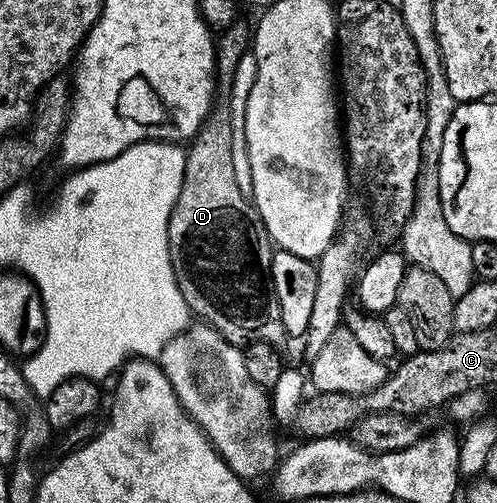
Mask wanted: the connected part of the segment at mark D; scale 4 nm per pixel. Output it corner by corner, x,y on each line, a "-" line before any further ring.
237,20
218,35
215,48
218,101
190,143
191,151
186,151
179,195
167,229
173,272
187,309
240,348
253,342
279,344
285,338
281,304
271,279
273,243
244,183
233,172
231,85
235,83
239,61
248,57
252,38
252,27
247,27
243,20

